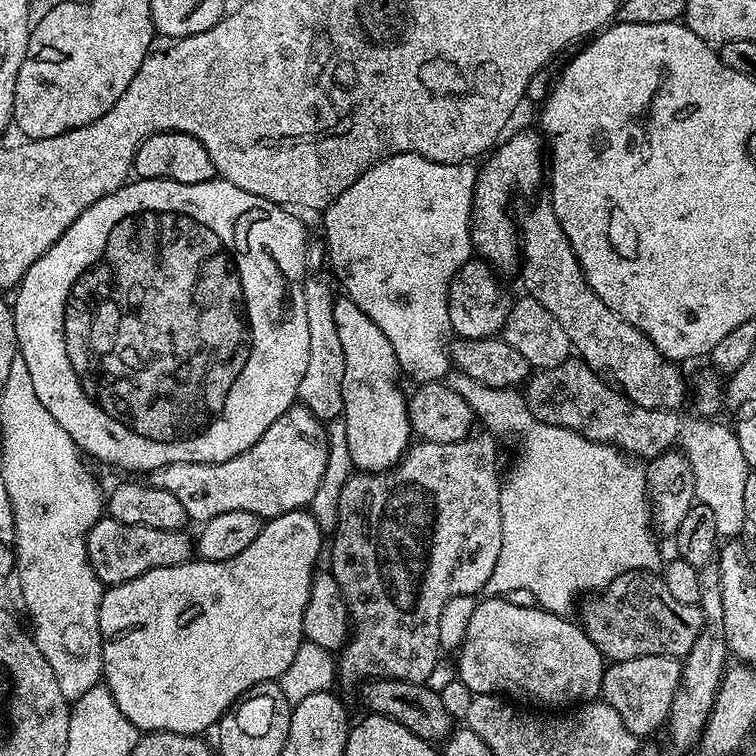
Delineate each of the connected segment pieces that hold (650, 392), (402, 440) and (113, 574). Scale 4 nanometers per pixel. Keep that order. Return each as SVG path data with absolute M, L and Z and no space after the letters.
M544 199L538 201L533 208L526 209L524 217L519 217L518 228L522 233L522 268L524 264L524 284L528 287L525 288L527 295L542 302L542 306L546 306L546 310L550 310L550 314L558 318L579 359L589 364L596 372L606 374L607 379L625 396L638 402L638 406L665 410L679 409L681 407L679 404L686 400L690 392L686 380L684 384L683 374L676 369L679 367L673 361L666 359L646 334L642 334L634 326L630 326L630 322L622 319L617 312L610 310L610 306L606 306L606 302L602 302L602 298L594 292L587 278L584 277L584 271L580 269L578 258L562 230L562 222L558 222L554 214L551 203Z
M347 294L335 297L333 320L345 355L342 419L346 426L346 446L350 446L353 469L385 472L403 458L414 436L408 421L406 392L400 389L400 363L396 360L394 346L390 346L390 338L378 330L373 320Z
M101 518L88 535L88 561L96 579L105 586L130 582L162 566L178 566L193 559L194 540L184 530L158 530L154 526L130 526Z

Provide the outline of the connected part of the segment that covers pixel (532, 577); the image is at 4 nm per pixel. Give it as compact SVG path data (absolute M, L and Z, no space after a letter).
M461 371L449 375L446 383L456 394L466 398L479 423L481 420L489 433L520 432L520 461L500 490L502 551L498 554L494 574L490 574L486 582L485 593L491 588L508 588L512 592L530 590L539 607L548 612L568 614L572 603L573 608L577 603L579 592L595 594L622 574L661 567L660 548L656 545L658 536L654 531L648 498L648 474L639 459L613 448L611 444L587 440L581 432L555 428L542 422L529 410L525 393L515 387L488 386Z

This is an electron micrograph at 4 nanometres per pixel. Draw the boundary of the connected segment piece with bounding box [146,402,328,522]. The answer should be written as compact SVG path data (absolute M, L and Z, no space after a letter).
M297 402L250 446L250 450L217 464L174 462L147 473L146 480L158 490L174 494L192 522L218 518L218 514L227 514L230 510L250 510L250 514L271 518L311 505L314 490L318 490L318 482L322 482L322 474L326 472L327 457L325 425L310 409Z

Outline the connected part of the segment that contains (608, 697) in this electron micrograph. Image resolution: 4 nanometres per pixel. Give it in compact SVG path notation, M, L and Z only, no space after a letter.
M643 656L642 658L630 658L609 663L604 670L604 681L600 687L603 703L608 704L614 710L618 710L618 716L622 722L626 722L626 730L630 730L637 738L648 738L651 732L656 732L668 723L668 716L672 713L676 691L680 688L680 674L682 664L675 656Z

